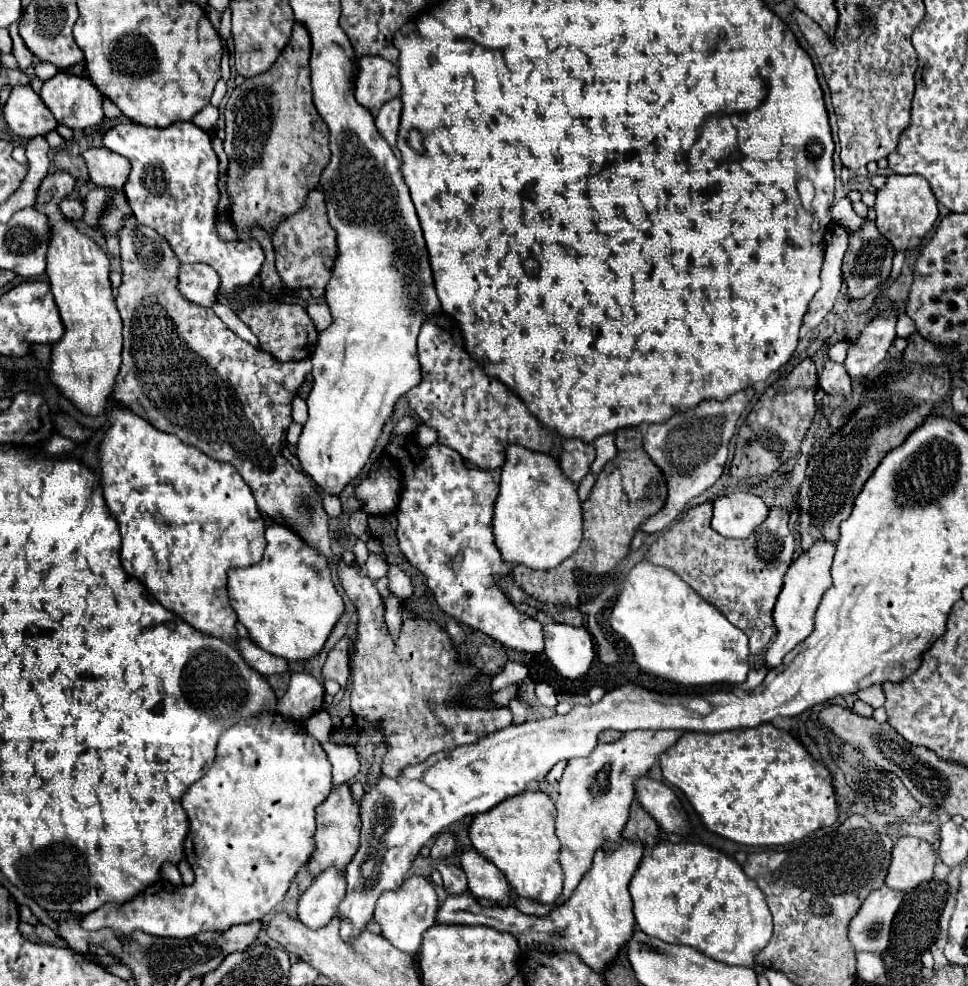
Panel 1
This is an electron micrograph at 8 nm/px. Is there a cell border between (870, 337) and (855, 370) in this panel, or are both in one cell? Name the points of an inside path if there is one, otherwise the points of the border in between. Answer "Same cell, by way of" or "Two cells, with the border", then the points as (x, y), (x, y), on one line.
Same cell, by way of (851, 364)

